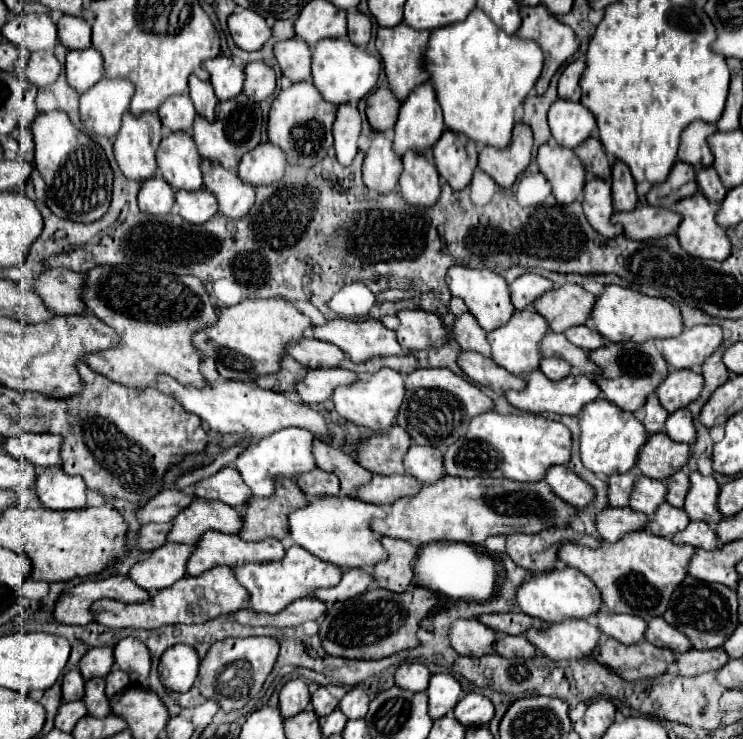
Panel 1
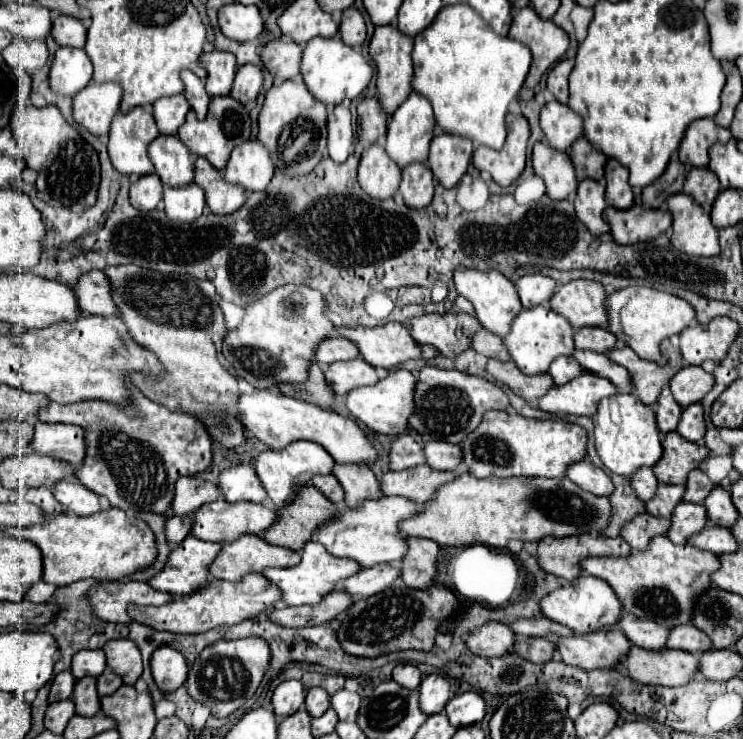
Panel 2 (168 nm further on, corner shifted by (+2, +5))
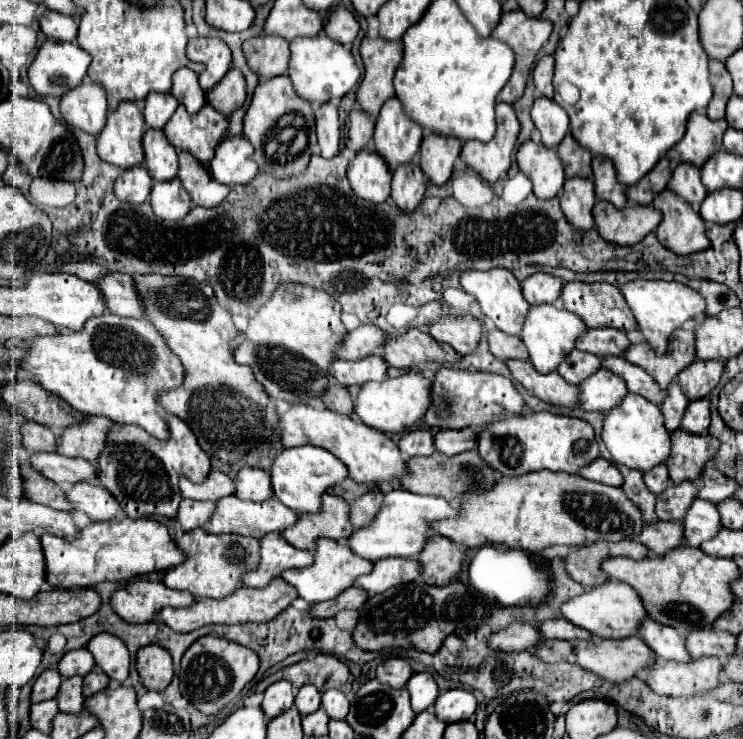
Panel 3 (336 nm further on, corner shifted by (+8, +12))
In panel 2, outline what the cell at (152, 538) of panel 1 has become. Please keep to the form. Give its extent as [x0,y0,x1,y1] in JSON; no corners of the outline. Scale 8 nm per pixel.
[164,515,192,547]

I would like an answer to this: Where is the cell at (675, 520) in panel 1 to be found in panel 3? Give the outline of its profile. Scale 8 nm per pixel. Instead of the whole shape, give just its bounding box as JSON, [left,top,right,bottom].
[684,498,722,548]

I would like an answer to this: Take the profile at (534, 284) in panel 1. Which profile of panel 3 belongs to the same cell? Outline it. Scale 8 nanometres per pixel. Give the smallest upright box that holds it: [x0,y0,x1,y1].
[522,272,564,306]

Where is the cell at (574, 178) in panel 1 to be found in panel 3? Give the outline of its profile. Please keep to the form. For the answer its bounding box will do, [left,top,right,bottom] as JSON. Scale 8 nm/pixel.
[516,140,564,198]

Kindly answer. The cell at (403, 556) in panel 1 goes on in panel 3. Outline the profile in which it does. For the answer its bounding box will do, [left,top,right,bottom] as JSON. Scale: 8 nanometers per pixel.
[418,534,466,586]

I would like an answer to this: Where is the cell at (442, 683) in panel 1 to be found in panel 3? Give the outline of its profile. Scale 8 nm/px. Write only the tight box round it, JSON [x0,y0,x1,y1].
[408,672,438,714]

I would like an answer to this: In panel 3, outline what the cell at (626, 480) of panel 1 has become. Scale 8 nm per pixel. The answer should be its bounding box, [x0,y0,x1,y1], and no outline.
[644,464,668,494]

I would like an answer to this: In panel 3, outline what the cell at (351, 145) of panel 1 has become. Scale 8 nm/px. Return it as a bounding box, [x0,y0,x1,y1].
[316,102,340,158]

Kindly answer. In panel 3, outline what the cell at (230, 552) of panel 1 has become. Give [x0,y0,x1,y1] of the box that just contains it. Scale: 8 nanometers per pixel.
[244,534,314,588]

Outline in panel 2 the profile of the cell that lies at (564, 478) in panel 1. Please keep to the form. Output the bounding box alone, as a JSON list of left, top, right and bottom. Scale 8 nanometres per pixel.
[566,461,614,495]

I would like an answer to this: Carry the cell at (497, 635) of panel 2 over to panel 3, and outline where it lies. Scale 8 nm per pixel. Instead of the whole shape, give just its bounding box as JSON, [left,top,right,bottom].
[488,622,542,652]

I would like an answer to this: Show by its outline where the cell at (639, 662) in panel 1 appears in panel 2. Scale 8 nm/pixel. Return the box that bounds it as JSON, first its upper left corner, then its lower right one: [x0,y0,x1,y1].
[620,645,698,685]

